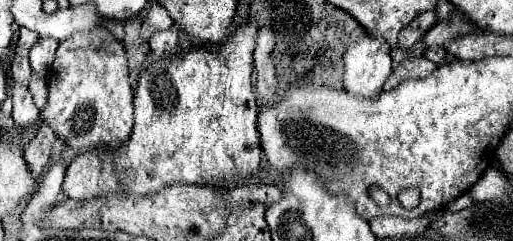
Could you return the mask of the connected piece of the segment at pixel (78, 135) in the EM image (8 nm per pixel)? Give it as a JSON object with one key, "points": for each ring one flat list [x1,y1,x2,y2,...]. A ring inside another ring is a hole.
{"points":[[105,27,73,33,59,43,47,75,47,89,49,99,41,111,41,119,53,127,57,137,73,147,77,155,125,145,133,129,133,89,129,85,125,47]]}

